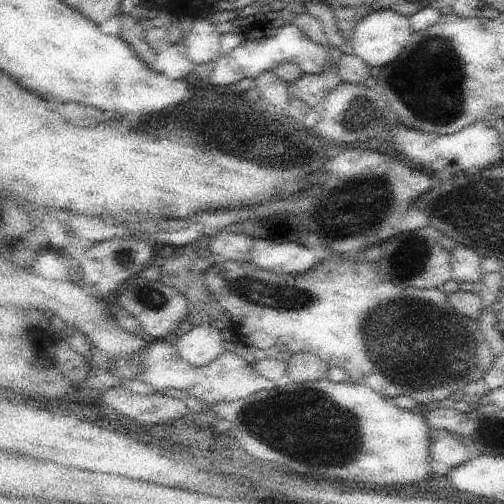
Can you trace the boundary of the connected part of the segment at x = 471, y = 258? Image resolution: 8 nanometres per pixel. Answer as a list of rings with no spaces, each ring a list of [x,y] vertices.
[[[456,244],[452,252],[452,266],[454,271],[454,280],[461,282],[480,282],[484,278],[487,270],[486,262],[470,248]]]

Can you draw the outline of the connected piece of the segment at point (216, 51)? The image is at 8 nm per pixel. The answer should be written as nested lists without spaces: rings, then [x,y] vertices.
[[[201,16],[197,17],[193,22],[192,30],[183,40],[187,48],[187,57],[194,65],[215,62],[222,54],[220,36],[214,23],[210,23]]]

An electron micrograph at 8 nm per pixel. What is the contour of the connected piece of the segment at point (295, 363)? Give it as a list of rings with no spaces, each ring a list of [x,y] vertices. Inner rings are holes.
[[[294,353],[287,363],[287,371],[294,383],[319,381],[327,375],[329,364],[312,353]]]

